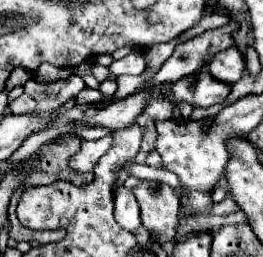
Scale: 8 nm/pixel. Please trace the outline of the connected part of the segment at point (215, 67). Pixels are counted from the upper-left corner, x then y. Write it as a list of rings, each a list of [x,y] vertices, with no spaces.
[[[236,47],[224,49],[224,51],[220,51],[220,53],[214,55],[214,59],[208,65],[208,71],[218,81],[224,81],[224,83],[234,85],[244,75],[244,71],[246,71],[244,55]]]

